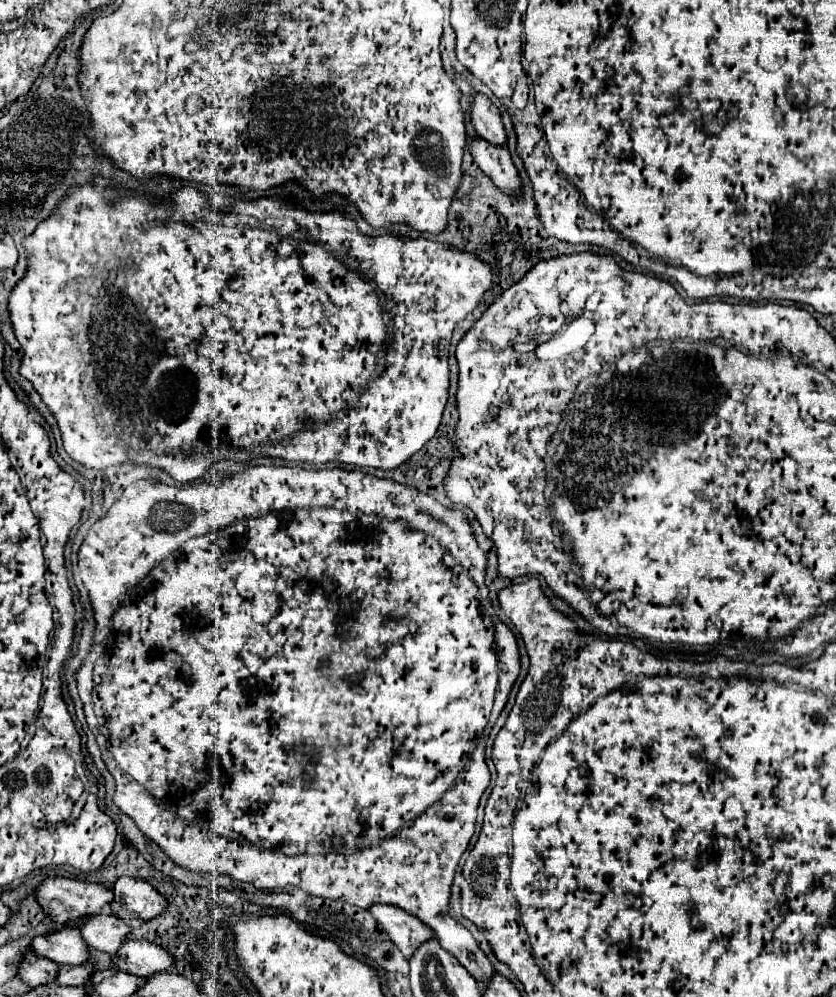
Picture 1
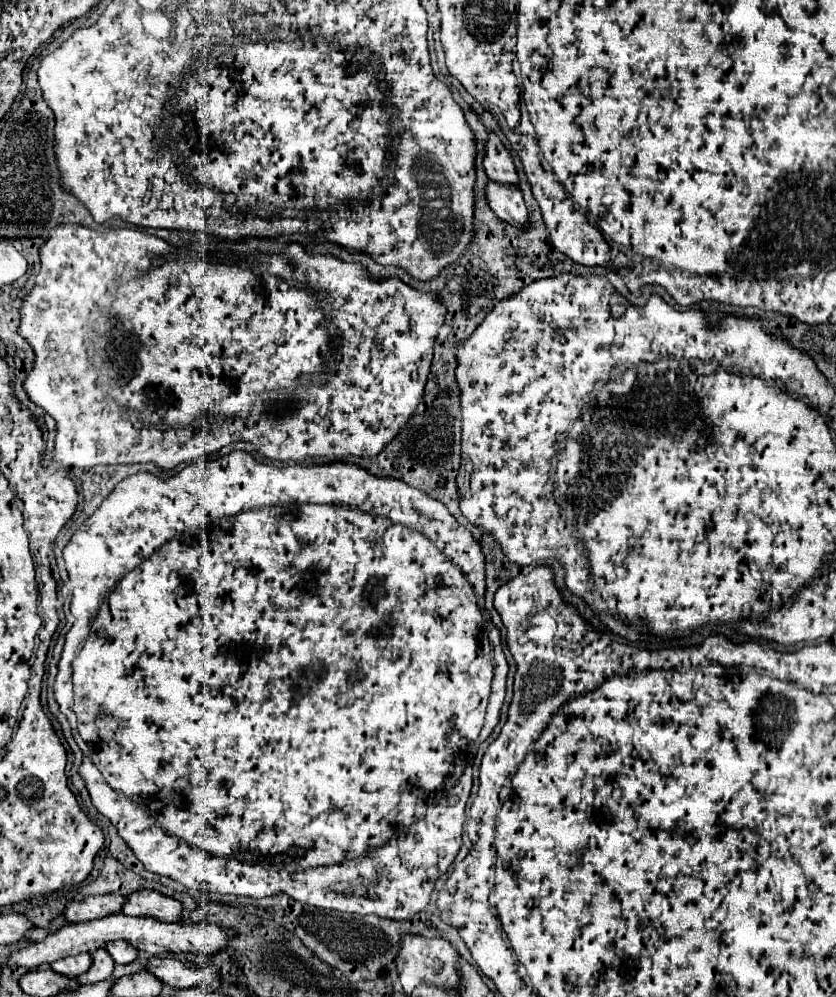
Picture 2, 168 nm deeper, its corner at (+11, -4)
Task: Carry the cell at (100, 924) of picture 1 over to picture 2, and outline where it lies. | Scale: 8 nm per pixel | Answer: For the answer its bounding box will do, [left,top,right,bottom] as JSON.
[106,940,136,964]

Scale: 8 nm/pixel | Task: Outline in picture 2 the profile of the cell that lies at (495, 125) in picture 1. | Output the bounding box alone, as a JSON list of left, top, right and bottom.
[484,132,518,184]

